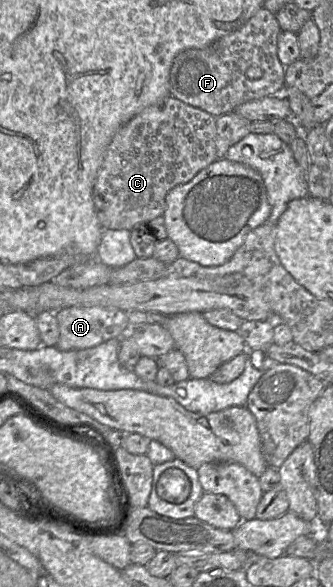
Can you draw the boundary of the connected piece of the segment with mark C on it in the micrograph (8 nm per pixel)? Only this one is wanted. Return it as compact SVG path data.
M171 95L159 104L143 109L115 133L95 179L92 199L101 227L103 230L130 231L138 224L146 224L163 216L168 192L177 185L189 182L202 169L217 160L214 116Z

